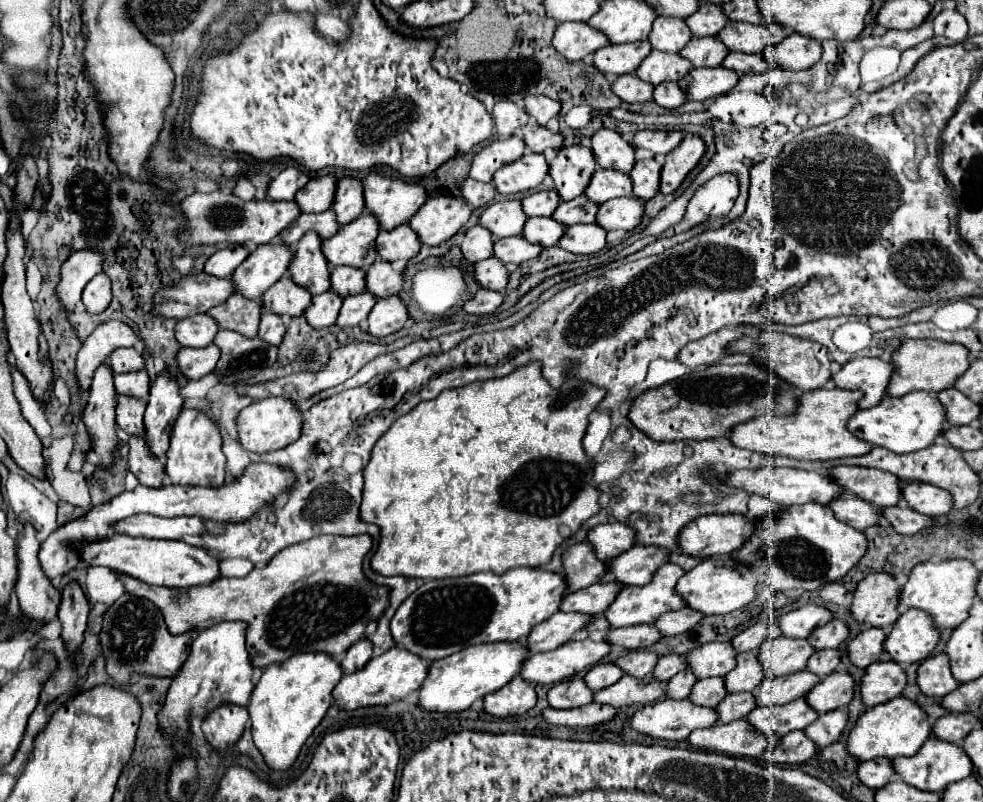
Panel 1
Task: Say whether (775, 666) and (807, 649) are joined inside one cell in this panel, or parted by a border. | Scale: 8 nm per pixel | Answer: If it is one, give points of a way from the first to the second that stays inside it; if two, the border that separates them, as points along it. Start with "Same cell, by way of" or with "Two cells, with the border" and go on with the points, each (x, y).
Same cell, by way of (777, 667)

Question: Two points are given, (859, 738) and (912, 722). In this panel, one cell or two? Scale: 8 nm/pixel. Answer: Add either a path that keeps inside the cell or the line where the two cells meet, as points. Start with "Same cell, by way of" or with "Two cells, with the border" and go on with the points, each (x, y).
Same cell, by way of (871, 728)

